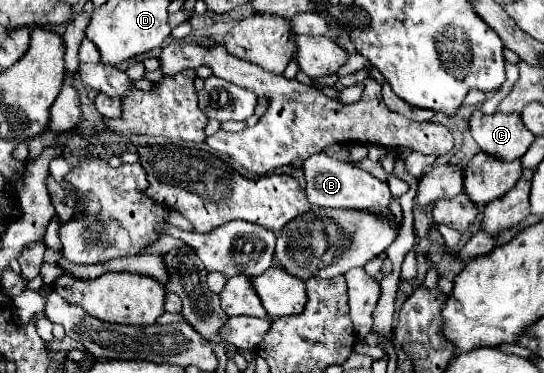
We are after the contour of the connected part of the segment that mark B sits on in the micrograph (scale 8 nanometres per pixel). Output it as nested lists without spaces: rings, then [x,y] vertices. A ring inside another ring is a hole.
[[[314,154],[302,164],[306,176],[306,198],[312,206],[326,206],[326,208],[354,208],[364,210],[372,206],[388,208],[390,204],[390,190],[386,182],[380,182],[366,170],[358,168],[352,162],[336,160],[326,154]]]

